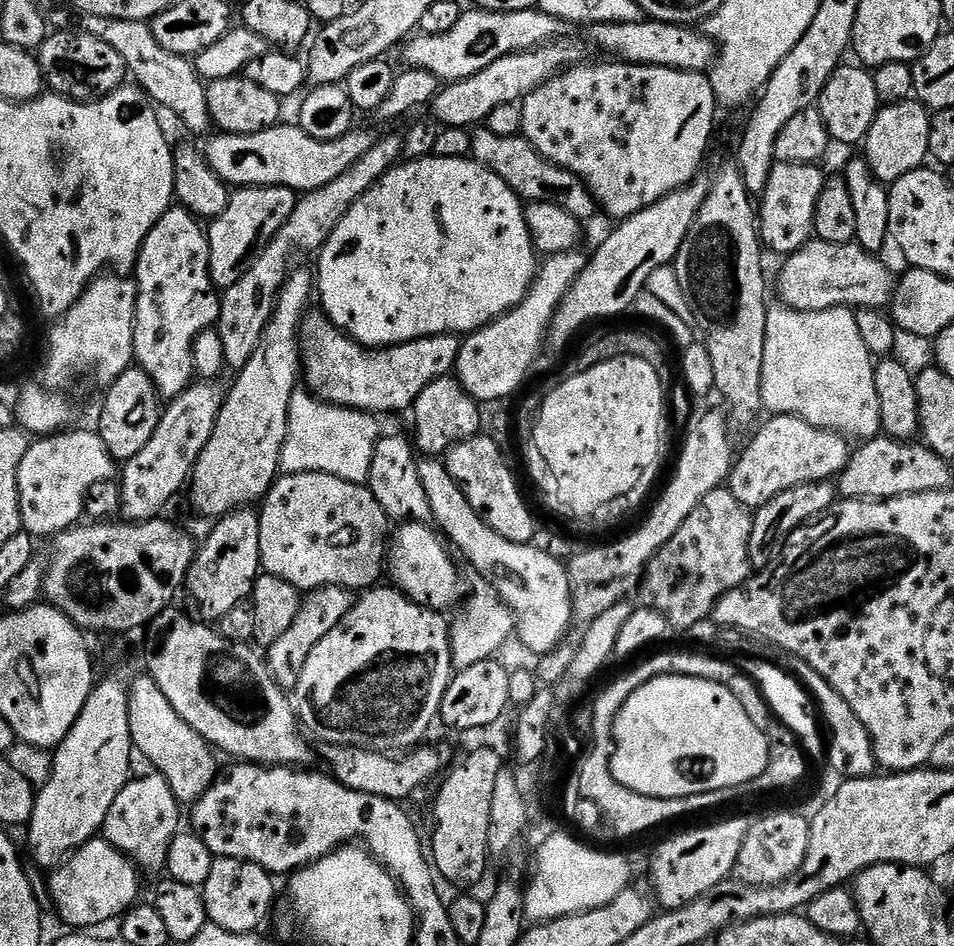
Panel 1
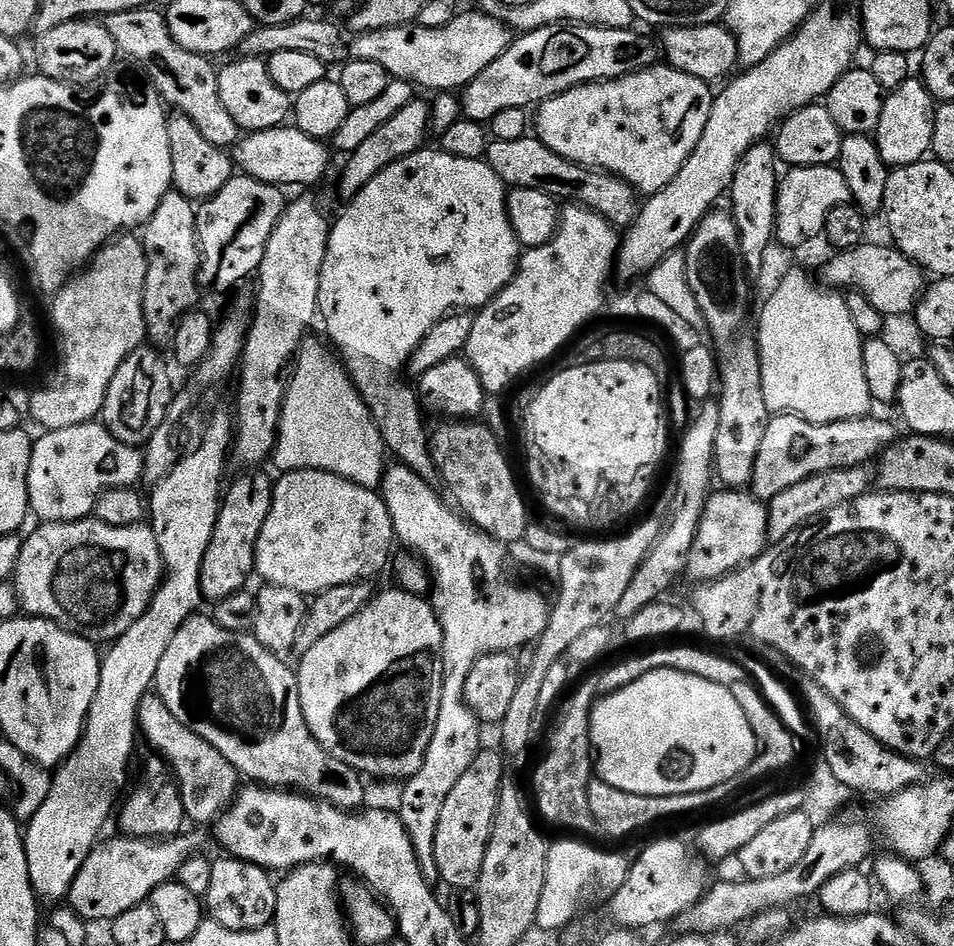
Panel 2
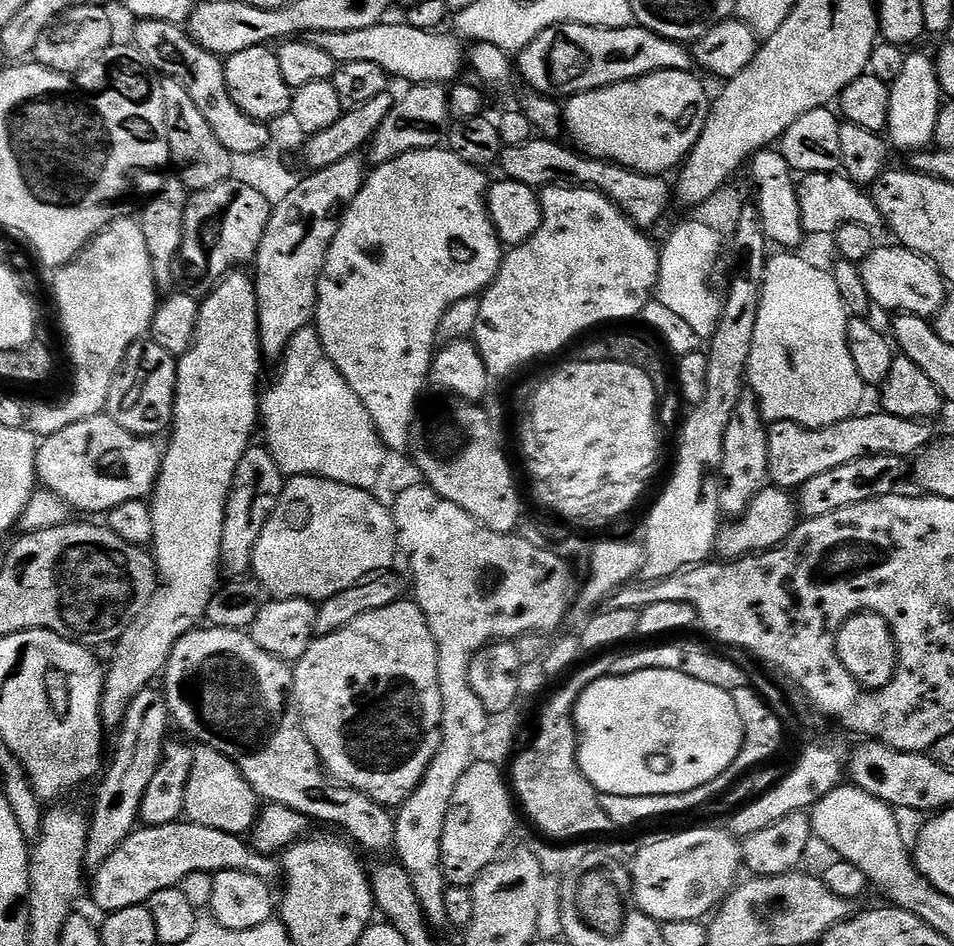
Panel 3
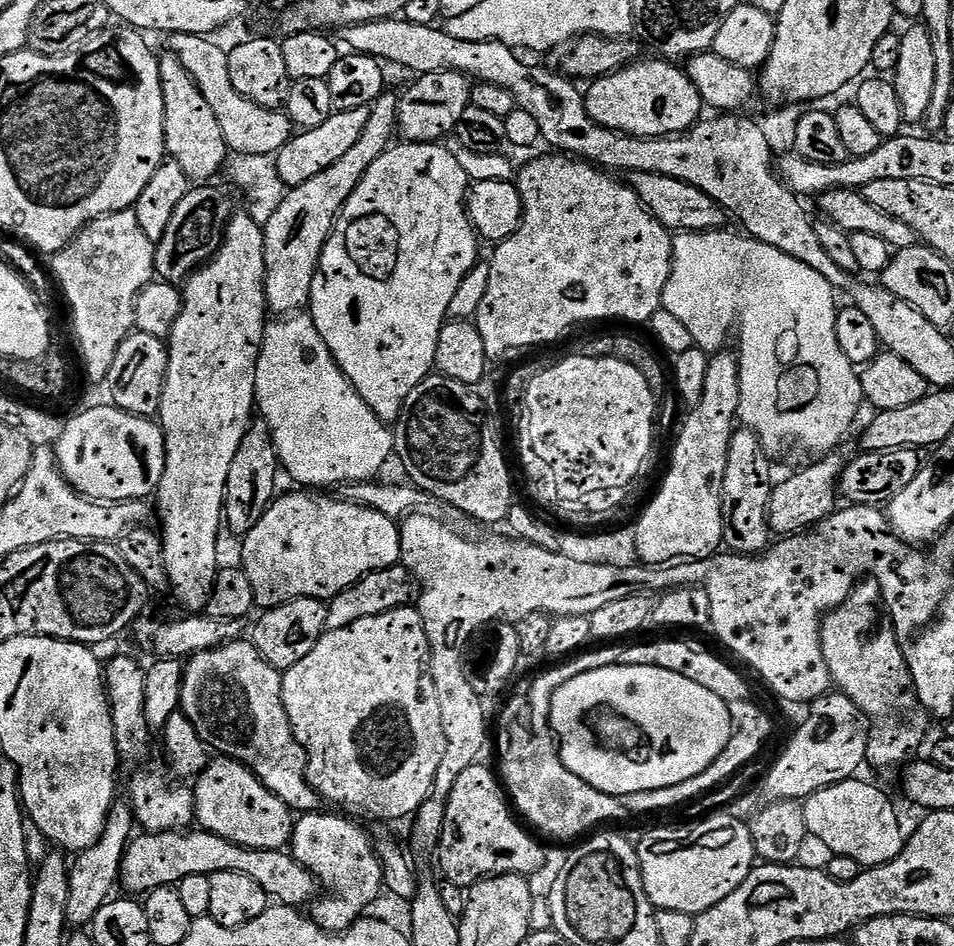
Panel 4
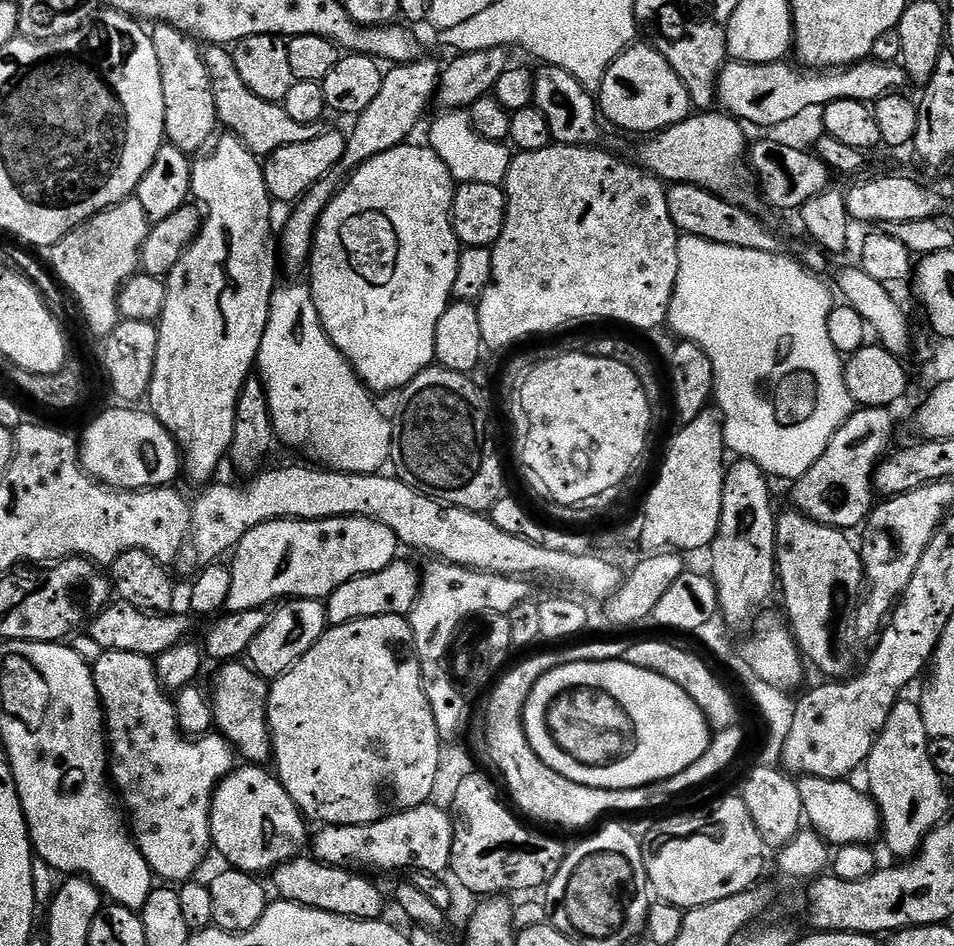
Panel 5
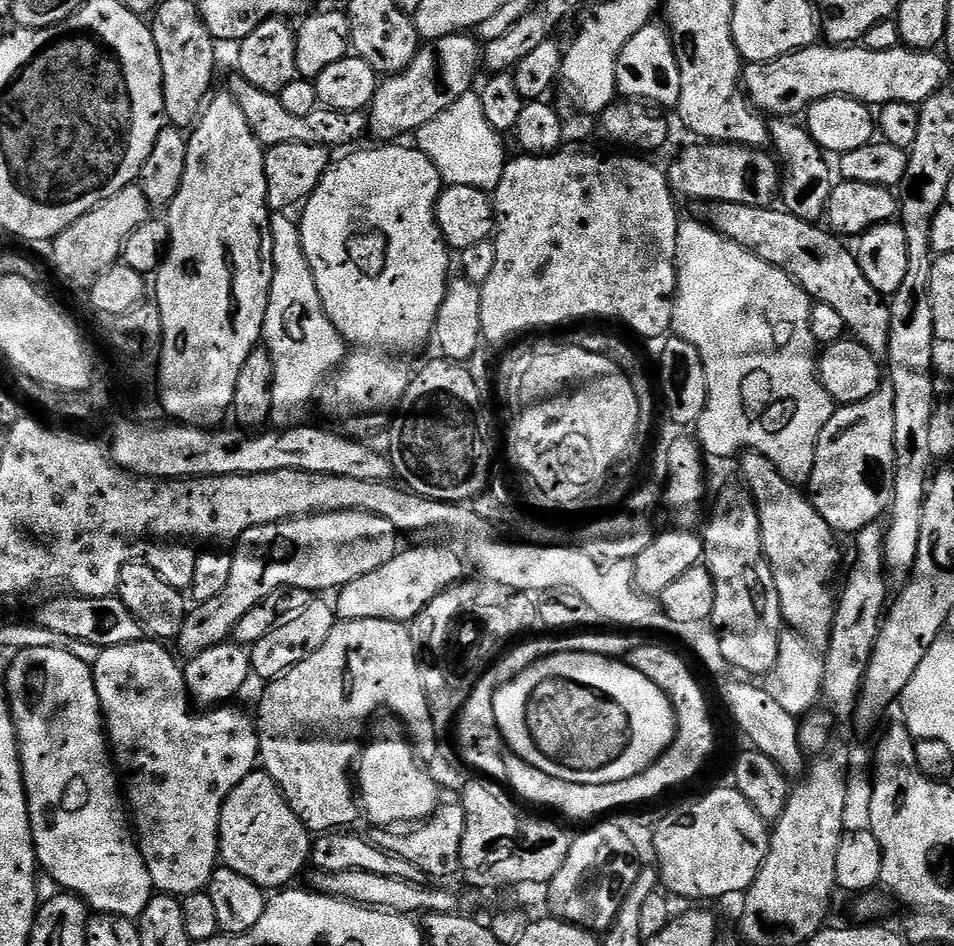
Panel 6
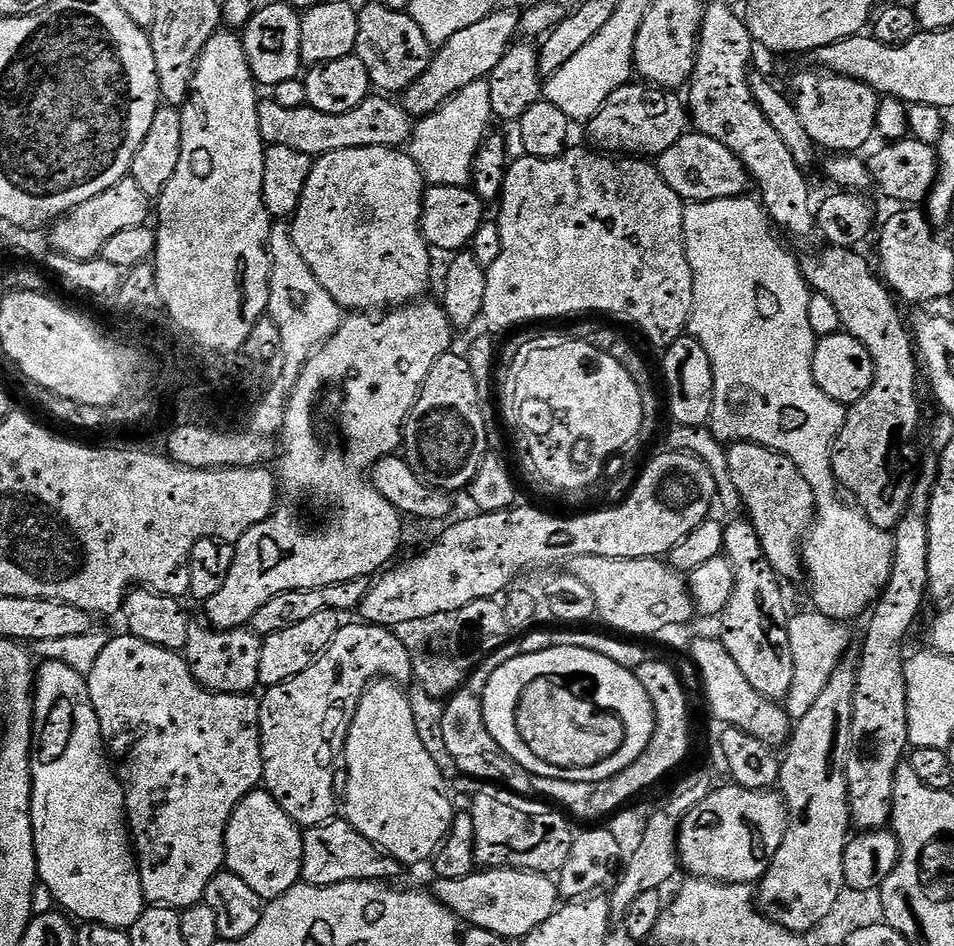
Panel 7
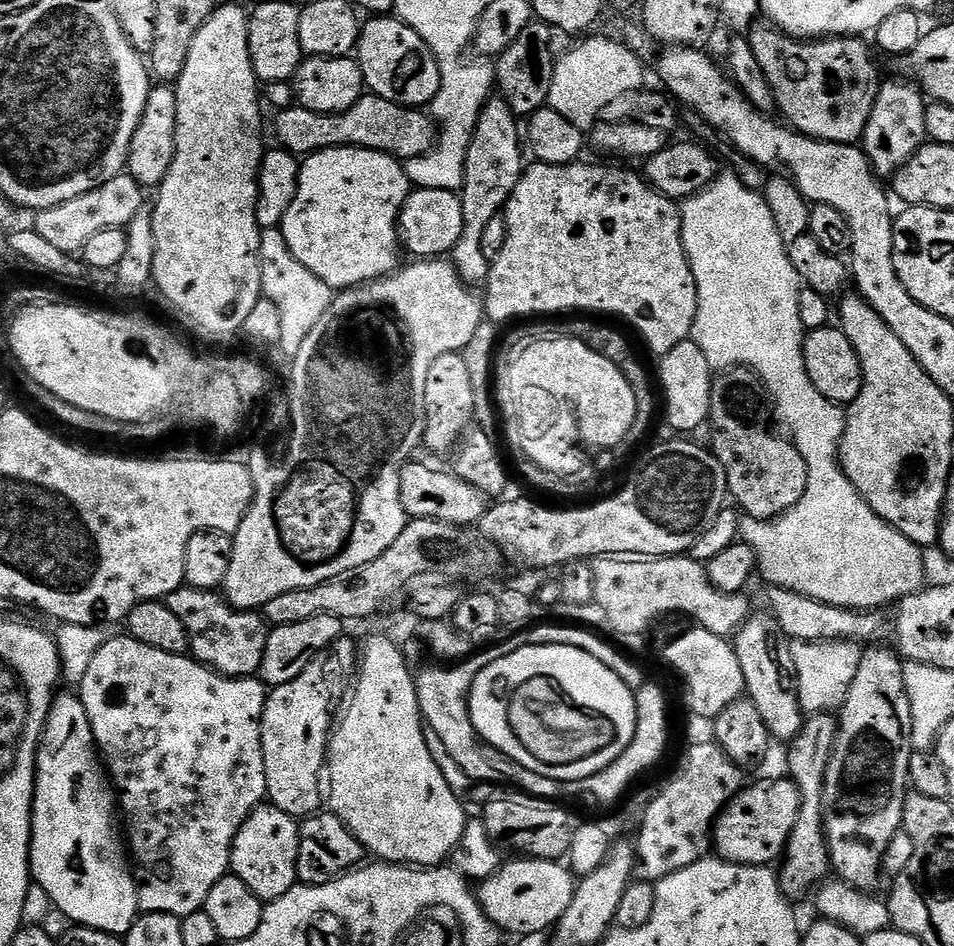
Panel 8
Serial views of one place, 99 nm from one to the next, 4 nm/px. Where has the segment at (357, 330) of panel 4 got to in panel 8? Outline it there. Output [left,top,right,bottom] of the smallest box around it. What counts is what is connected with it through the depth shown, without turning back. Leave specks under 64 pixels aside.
[279,148,414,290]

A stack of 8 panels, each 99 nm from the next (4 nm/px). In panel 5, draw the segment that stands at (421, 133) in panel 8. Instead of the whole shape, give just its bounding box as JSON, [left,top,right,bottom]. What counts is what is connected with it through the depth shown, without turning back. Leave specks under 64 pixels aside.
[202,46,322,158]

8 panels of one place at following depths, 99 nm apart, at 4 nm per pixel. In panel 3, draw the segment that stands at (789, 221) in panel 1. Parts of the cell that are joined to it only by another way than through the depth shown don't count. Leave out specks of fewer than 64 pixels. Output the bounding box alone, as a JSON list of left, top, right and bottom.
[796,172,881,237]

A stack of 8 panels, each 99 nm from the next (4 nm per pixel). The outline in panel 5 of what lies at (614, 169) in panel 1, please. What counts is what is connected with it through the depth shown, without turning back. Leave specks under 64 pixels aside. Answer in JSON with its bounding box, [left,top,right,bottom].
[598,43,693,134]

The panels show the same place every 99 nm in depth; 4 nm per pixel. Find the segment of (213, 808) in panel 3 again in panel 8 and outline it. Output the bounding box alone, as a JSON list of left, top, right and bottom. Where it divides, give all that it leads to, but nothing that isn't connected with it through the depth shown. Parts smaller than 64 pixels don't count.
[230,802,300,902]

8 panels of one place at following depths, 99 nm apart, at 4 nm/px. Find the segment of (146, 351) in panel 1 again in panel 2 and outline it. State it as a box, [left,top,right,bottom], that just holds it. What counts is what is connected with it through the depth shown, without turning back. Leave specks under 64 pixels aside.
[143,190,202,345]

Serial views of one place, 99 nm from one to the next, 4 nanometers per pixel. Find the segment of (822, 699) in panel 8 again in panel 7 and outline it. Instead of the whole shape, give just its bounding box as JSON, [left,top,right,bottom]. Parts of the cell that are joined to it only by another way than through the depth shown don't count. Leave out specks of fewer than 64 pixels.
[784,610,850,721]

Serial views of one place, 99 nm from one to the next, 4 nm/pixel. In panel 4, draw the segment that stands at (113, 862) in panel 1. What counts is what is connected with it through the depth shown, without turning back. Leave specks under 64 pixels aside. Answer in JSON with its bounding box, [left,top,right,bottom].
[119,831,318,910]

